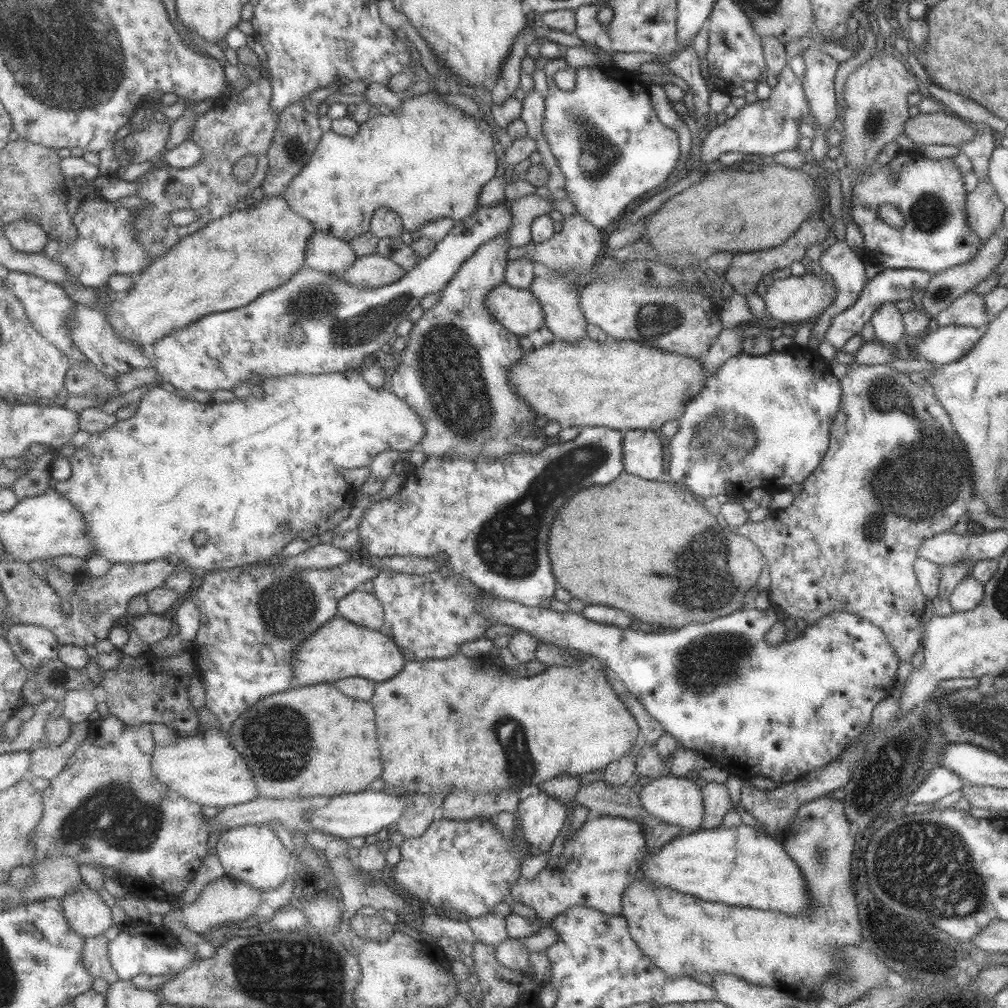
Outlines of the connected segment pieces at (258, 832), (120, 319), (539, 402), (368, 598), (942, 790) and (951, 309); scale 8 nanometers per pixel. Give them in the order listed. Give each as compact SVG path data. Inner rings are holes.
M245 825L223 831L218 840L218 855L227 875L245 880L261 890L276 889L285 884L297 868L297 857L285 848L281 838L269 825Z
M284 195L265 196L259 202L252 202L245 210L236 210L217 221L213 220L198 233L183 238L179 245L155 259L145 272L139 274L137 284L128 293L119 295L108 307L105 304L103 311L119 335L139 343L141 347L154 345L173 331L208 315L251 305L265 292L289 282L307 265L308 245L316 230L315 223L291 209Z
M586 336L573 342L553 340L539 349L527 350L527 354L511 368L509 379L517 386L517 393L543 415L545 422L555 421L563 426L603 426L622 432L633 429L657 431L663 422L683 414L685 402L691 400L705 386L701 377L703 367L699 359L667 353L657 347L635 341L608 339L603 343Z
M360 588L339 601L339 616L369 629L380 630L385 624L385 610L375 593Z
M935 766L927 770L927 778L912 791L908 803L930 804L962 788L963 781L955 773L945 767Z
M973 291L963 293L936 315L932 320L932 326L959 325L982 329L987 324L987 314L982 298L983 296Z

